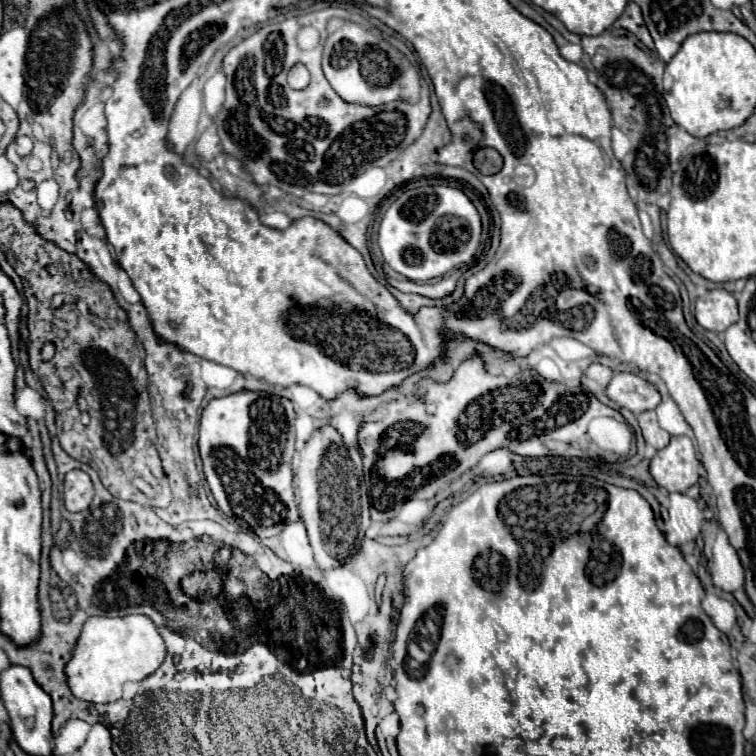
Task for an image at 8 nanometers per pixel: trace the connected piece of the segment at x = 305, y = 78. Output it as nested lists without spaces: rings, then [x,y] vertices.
[[[301,63],[293,65],[291,71],[289,71],[287,81],[289,81],[289,85],[291,85],[293,89],[305,89],[305,87],[309,85],[309,71],[307,71],[307,67],[301,65]]]

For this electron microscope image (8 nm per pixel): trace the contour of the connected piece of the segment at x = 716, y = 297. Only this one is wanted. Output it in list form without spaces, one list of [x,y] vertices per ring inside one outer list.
[[[713,289],[695,303],[695,319],[701,327],[713,333],[723,333],[739,319],[737,301],[723,289]]]

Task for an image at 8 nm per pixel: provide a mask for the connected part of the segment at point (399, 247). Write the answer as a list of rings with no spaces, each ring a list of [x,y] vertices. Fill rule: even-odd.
[[[425,185],[401,193],[379,225],[379,249],[385,263],[411,281],[441,281],[453,267],[471,265],[479,239],[479,211],[461,189],[449,185]]]

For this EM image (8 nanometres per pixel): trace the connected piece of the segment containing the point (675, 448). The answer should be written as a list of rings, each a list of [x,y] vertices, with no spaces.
[[[671,437],[669,445],[659,449],[657,455],[651,459],[651,465],[649,465],[649,471],[655,479],[655,483],[659,487],[665,487],[669,493],[677,491],[677,493],[685,493],[691,485],[697,483],[699,479],[699,461],[697,461],[697,453],[695,453],[695,447],[693,447],[693,441],[689,437]]]

